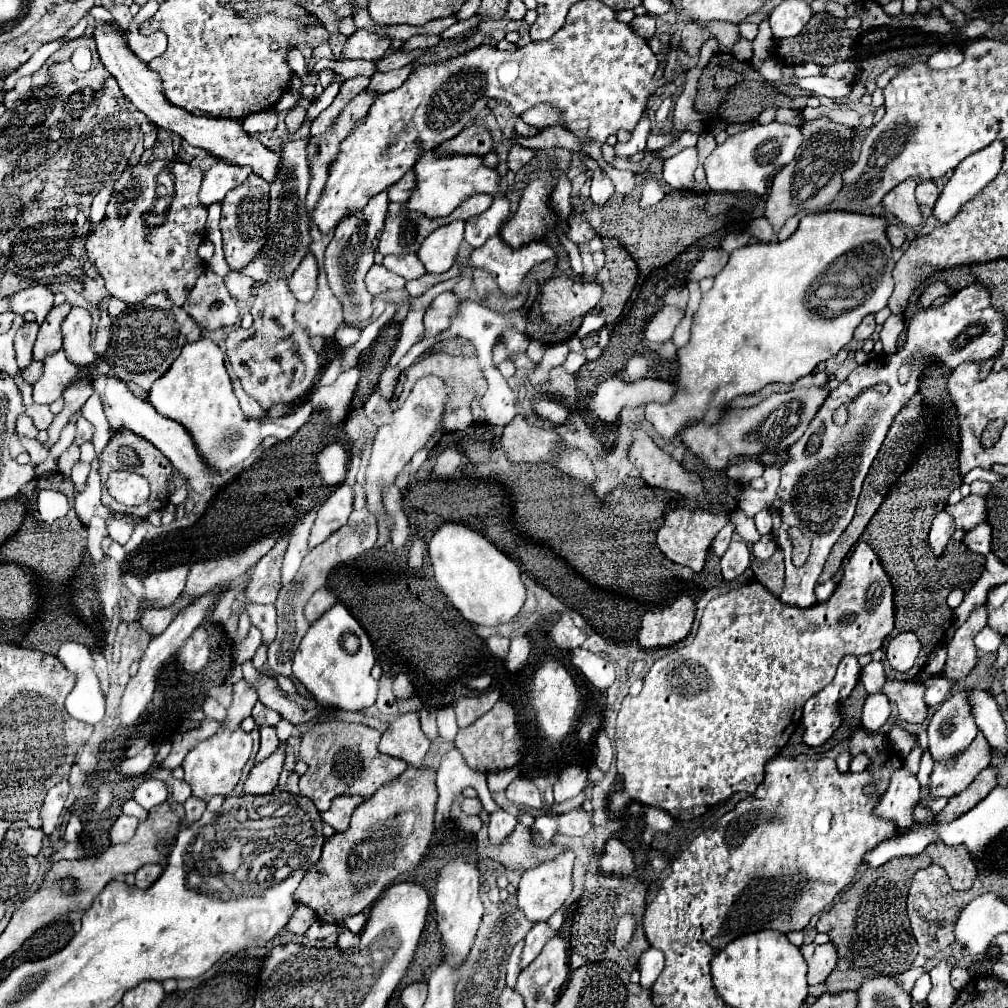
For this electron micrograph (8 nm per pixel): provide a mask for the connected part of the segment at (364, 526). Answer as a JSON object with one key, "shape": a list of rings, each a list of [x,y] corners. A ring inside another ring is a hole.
{"shape":[[[359,509],[359,511],[353,511],[351,517],[349,517],[349,523],[343,525],[339,531],[335,531],[327,541],[323,541],[321,545],[317,545],[315,549],[311,549],[305,557],[303,557],[303,563],[293,579],[293,583],[289,583],[289,587],[285,587],[279,597],[277,597],[277,623],[279,623],[279,629],[277,629],[277,637],[275,641],[269,645],[269,653],[267,653],[267,665],[265,665],[265,671],[273,671],[273,673],[279,673],[283,677],[293,677],[291,673],[291,663],[293,663],[293,655],[303,639],[303,635],[307,633],[309,629],[309,621],[305,619],[303,615],[303,609],[305,609],[305,603],[311,599],[313,591],[317,591],[319,587],[325,585],[327,581],[327,575],[329,571],[339,565],[339,563],[345,563],[347,557],[357,557],[369,549],[373,549],[375,541],[379,537],[379,527],[377,527],[377,517],[373,513],[369,513],[367,509]]]}

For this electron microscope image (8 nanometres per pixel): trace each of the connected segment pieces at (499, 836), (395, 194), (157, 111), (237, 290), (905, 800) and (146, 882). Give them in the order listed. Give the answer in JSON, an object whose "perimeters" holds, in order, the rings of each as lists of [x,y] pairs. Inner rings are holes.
{"perimeters":[[[[503,809],[491,813],[491,821],[489,821],[489,827],[487,827],[489,843],[499,847],[509,837],[509,833],[515,829],[515,825],[517,825],[517,817],[515,815],[505,813]]],[[[410,170],[393,187],[389,187],[387,193],[389,193],[389,199],[393,203],[407,203],[407,199],[413,193],[413,189],[415,189],[415,173]]],[[[97,23],[95,27],[95,41],[97,41],[97,51],[101,57],[101,63],[107,67],[107,71],[117,79],[123,95],[141,111],[149,117],[149,121],[157,129],[167,129],[177,135],[181,135],[187,143],[193,147],[201,147],[209,153],[213,153],[217,159],[233,165],[249,165],[255,175],[263,177],[267,183],[273,183],[281,165],[279,153],[267,149],[261,145],[255,137],[251,137],[243,127],[241,121],[237,119],[215,119],[215,117],[197,117],[189,115],[187,111],[181,111],[179,107],[169,107],[161,95],[161,83],[157,79],[157,73],[151,71],[143,61],[139,61],[127,47],[121,29]]],[[[229,271],[229,273],[223,277],[223,281],[225,281],[225,287],[227,287],[229,295],[231,295],[233,299],[236,299],[242,309],[248,309],[253,299],[251,291],[253,285],[255,285],[255,281],[253,281],[251,277],[243,275],[241,271]]],[[[901,765],[893,771],[889,789],[881,797],[877,805],[877,815],[885,819],[893,819],[901,829],[913,825],[913,807],[919,799],[919,779],[913,775],[907,765]]],[[[143,865],[137,873],[135,873],[135,887],[139,889],[147,889],[151,883],[155,883],[159,879],[159,875],[163,873],[161,865]]]]}

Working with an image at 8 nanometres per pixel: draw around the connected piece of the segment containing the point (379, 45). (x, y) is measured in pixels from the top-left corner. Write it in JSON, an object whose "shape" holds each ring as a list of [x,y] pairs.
{"shape":[[[357,29],[343,47],[345,59],[379,59],[389,49],[389,37],[381,39],[373,31]]]}

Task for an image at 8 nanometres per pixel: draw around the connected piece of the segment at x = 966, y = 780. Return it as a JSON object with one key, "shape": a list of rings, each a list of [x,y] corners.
{"shape":[[[983,733],[975,737],[975,741],[963,749],[955,759],[953,765],[943,765],[943,761],[935,761],[931,777],[929,777],[929,795],[931,799],[939,797],[953,797],[969,787],[977,773],[989,767],[991,747]]]}

